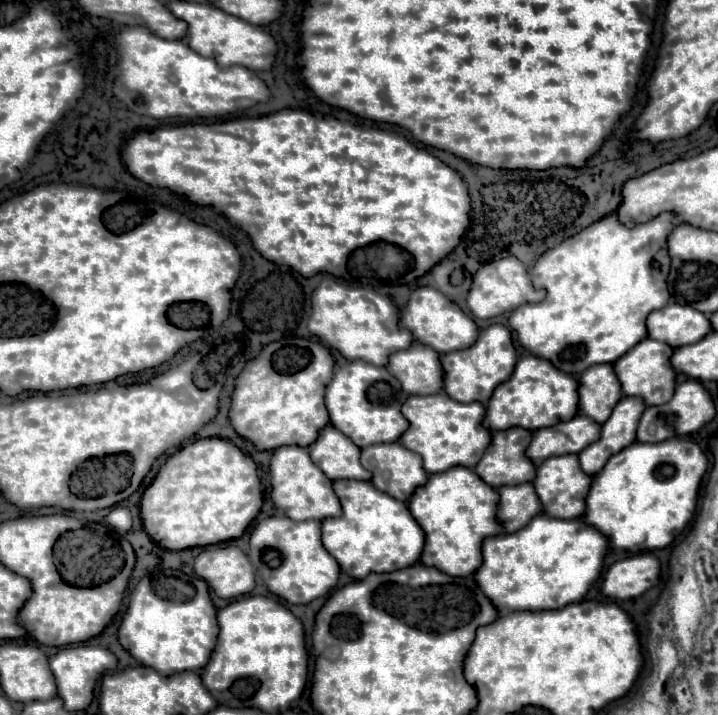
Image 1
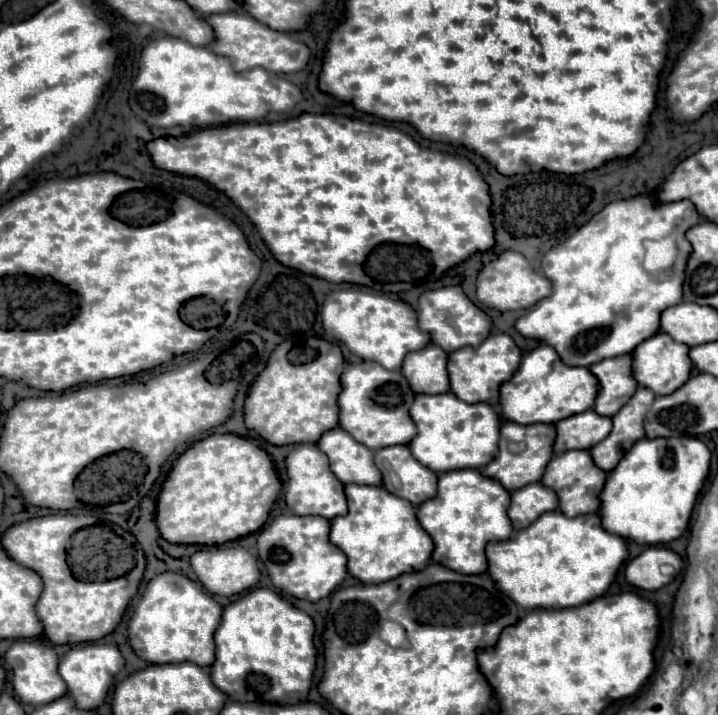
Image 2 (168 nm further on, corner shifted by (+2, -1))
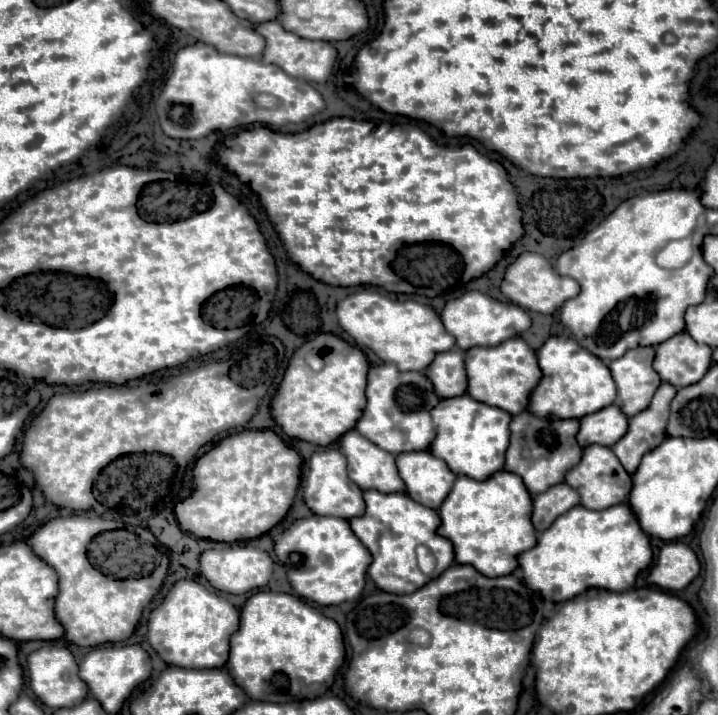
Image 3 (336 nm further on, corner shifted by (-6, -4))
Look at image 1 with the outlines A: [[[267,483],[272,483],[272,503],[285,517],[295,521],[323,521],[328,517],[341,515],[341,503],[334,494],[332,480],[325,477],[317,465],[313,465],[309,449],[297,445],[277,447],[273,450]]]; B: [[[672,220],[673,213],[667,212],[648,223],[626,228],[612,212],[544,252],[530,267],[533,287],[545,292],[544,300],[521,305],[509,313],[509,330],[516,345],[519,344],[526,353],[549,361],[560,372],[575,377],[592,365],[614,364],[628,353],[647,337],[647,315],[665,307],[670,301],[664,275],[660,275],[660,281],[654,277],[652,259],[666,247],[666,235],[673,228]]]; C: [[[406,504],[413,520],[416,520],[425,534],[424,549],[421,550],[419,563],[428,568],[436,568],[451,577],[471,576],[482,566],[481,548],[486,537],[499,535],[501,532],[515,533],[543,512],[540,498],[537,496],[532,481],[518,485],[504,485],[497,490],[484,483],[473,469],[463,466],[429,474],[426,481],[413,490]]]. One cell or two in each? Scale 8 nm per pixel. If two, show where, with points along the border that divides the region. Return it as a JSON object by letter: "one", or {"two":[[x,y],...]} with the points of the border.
{"A":"one","B":"one","C":{"two":[[497,490],[496,520],[503,531]]}}

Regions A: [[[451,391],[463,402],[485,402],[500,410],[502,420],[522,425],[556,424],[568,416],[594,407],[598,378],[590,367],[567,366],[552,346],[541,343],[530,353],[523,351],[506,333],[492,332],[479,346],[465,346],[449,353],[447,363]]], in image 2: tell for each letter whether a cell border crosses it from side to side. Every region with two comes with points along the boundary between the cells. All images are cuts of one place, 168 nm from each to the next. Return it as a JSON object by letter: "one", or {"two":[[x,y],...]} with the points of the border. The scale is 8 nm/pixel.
{"A":{"two":[[524,354],[511,376],[499,388],[500,409]]}}

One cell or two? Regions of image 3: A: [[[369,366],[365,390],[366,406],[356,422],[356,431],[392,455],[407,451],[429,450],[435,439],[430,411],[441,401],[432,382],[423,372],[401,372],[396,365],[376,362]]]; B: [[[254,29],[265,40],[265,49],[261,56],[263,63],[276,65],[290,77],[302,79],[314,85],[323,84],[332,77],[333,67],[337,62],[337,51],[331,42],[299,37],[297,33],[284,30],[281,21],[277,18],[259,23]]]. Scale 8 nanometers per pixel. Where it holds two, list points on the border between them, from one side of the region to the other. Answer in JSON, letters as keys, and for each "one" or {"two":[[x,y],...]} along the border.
{"A":"one","B":"one"}

